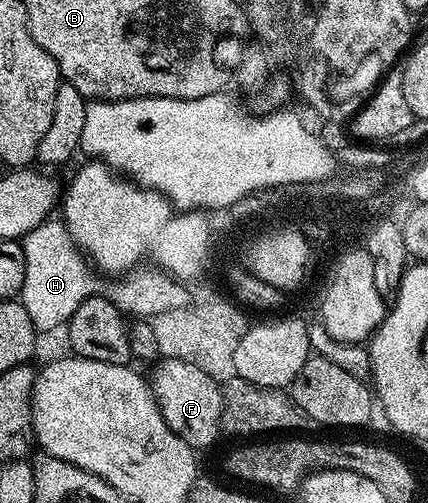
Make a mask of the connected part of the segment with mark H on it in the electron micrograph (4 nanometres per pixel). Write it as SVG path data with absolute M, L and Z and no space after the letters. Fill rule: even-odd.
M59 220L53 221L44 221L41 226L27 232L21 240L25 254L25 282L22 283L19 301L28 311L29 320L33 322L35 330L41 334L64 327L71 319L73 311L77 310L85 298L96 296L102 291L99 280L101 278L90 268L88 261L76 247L75 241L68 234L66 225Z

